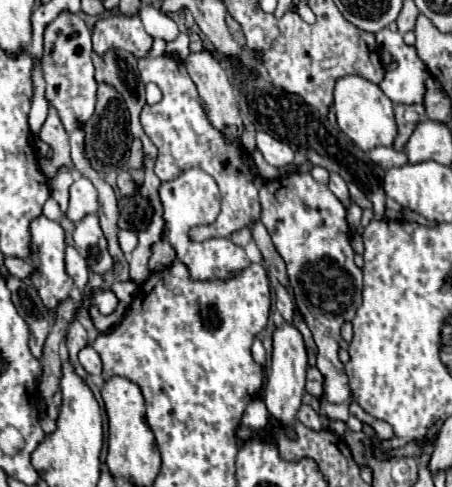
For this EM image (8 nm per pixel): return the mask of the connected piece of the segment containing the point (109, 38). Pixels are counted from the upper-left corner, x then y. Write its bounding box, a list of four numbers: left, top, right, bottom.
[92,16,152,58]

